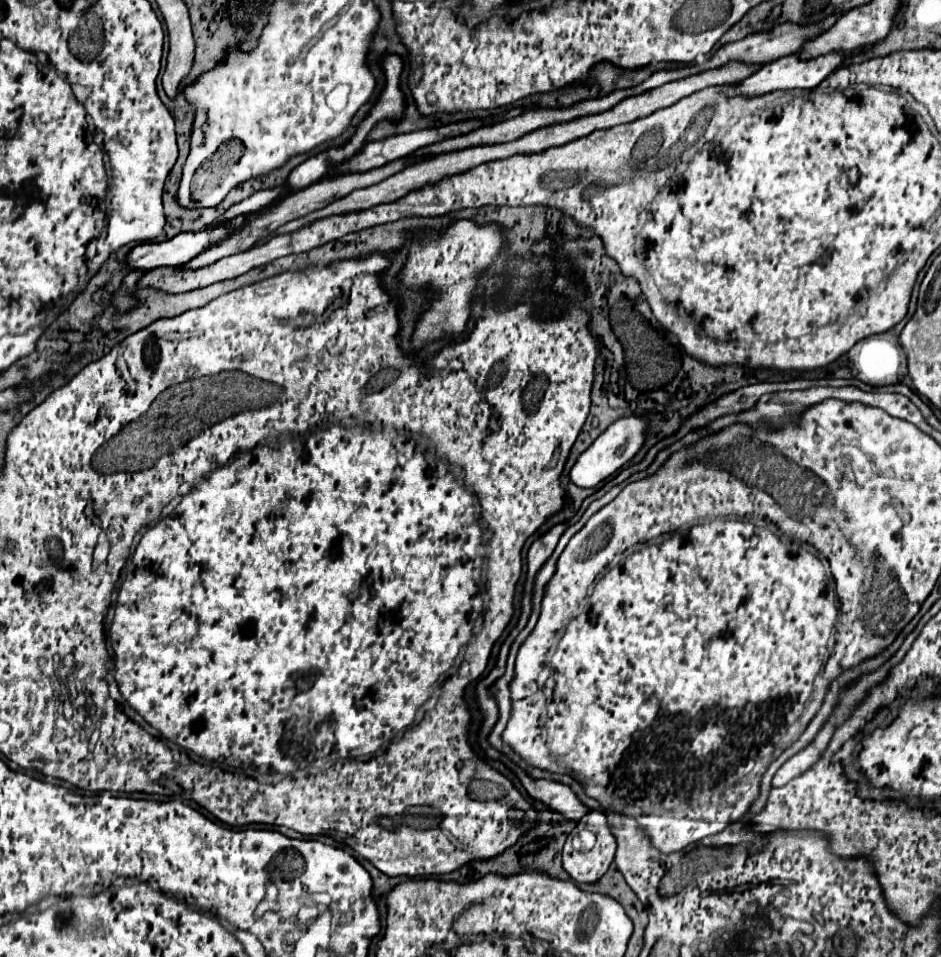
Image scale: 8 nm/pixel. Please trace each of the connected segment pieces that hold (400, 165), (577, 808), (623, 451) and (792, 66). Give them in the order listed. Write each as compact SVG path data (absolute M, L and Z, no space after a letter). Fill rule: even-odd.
M404 157L404 159L394 159L394 161L386 163L386 165L376 167L376 169L370 169L370 171L362 171L362 173L354 171L354 173L340 173L340 175L334 175L334 177L324 177L324 179L320 179L318 183L310 185L308 189L296 191L296 193L292 193L288 199L282 199L276 207L272 207L272 211L264 211L264 215L260 215L260 219L252 219L252 223L248 223L248 227L244 227L244 231L240 231L240 235L232 235L232 239L226 239L224 243L218 243L216 247L210 247L208 251L204 251L204 255L198 255L196 259L192 259L190 263L186 263L184 267L204 267L204 265L208 265L208 263L214 263L216 259L226 257L226 255L234 255L234 253L238 253L238 251L246 251L248 247L252 247L252 245L256 245L258 241L262 241L262 239L266 239L268 235L272 235L272 231L276 231L278 227L282 227L282 225L286 225L286 223L290 223L290 221L294 221L294 219L300 219L300 217L304 217L304 215L308 215L308 213L312 213L312 211L320 211L320 209L324 209L328 203L332 203L332 201L336 201L336 199L348 195L348 193L354 191L354 189L362 189L362 187L368 187L368 185L372 185L372 183L380 183L380 181L388 179L390 175L400 173L400 171L404 171L406 167L414 165L416 161L426 161L426 159L428 159L428 157L420 157L420 159Z
M514 769L514 773L520 779L522 787L528 791L528 795L534 801L544 803L550 811L560 813L562 817L574 819L574 821L578 821L584 813L588 813L588 809L576 799L576 795L568 785L548 781L548 779L532 779L520 769Z
M622 417L614 421L574 463L570 469L570 481L578 487L596 487L600 481L618 471L626 461L630 461L645 442L650 424L650 418Z
M860 47L860 49L854 49L854 51L830 51L826 55L818 55L814 59L802 59L798 53L792 53L792 55L786 55L786 57L780 57L776 59L774 63L768 63L764 65L760 71L756 71L754 75L746 77L740 87L736 89L736 93L742 93L742 95L748 95L748 97L754 97L754 95L764 95L764 93L770 93L770 91L778 91L778 89L814 89L816 85L820 85L834 69L838 69L848 57L854 57L854 55L860 55L866 47Z

